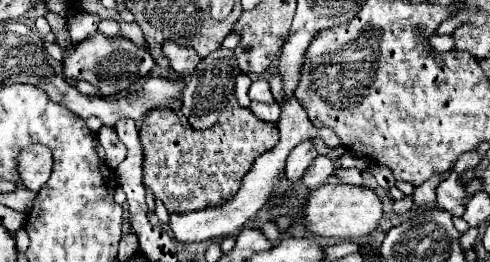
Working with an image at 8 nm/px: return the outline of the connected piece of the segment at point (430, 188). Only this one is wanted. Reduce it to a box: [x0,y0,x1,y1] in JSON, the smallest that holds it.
[414,176,442,208]

